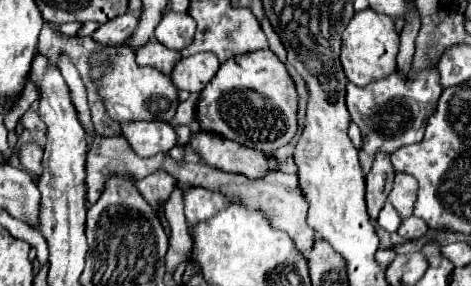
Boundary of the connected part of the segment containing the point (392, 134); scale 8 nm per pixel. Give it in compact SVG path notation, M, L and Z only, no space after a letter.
M430 68L416 76L416 80L400 78L398 72L390 74L380 82L372 82L370 86L358 88L354 84L346 84L346 106L352 116L352 122L358 124L364 138L364 150L374 156L376 152L392 154L400 146L420 142L424 136L426 122L430 114L436 110L436 102L442 94L442 86L438 84L438 70Z

